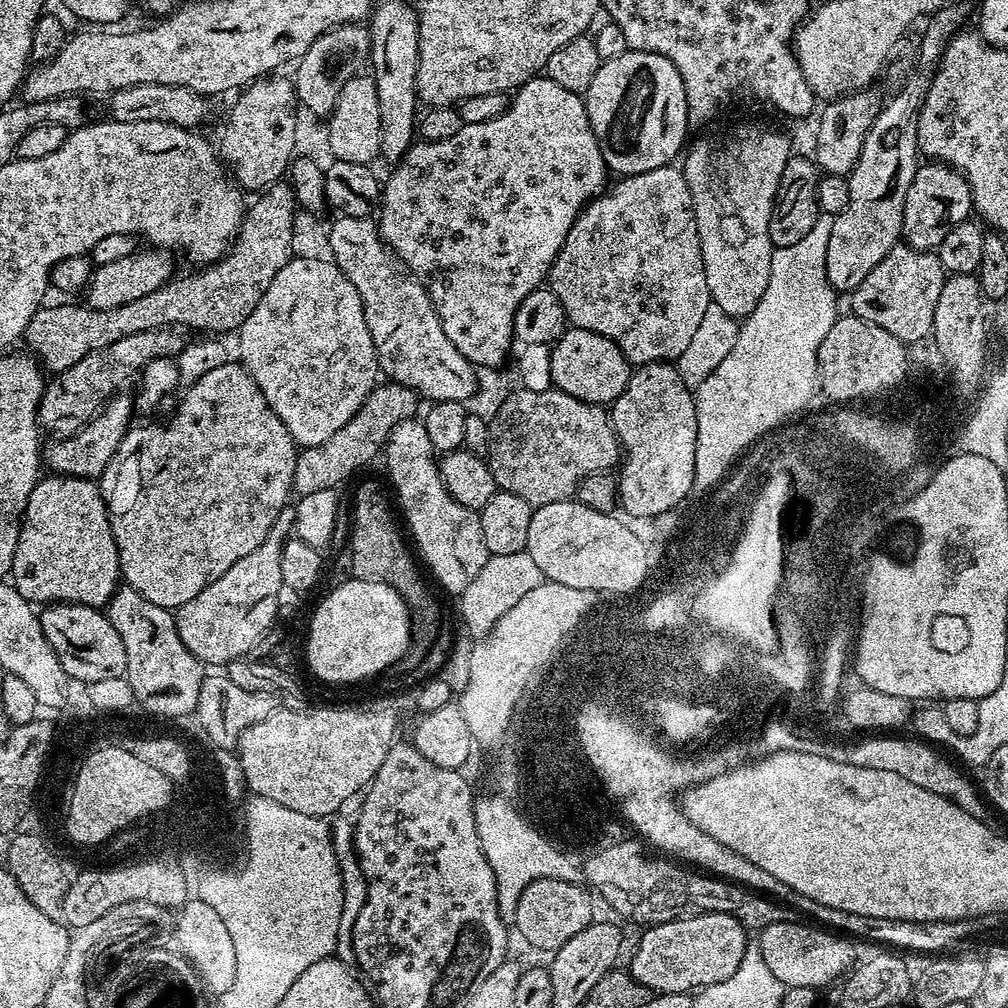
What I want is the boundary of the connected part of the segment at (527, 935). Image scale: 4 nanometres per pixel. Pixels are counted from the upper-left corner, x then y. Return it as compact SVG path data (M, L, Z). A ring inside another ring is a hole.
M542 877L530 882L522 890L514 915L516 928L526 943L541 948L545 954L551 954L566 942L570 942L570 938L574 938L578 930L586 930L586 926L593 923L591 899L593 900L593 897L587 887L552 877Z

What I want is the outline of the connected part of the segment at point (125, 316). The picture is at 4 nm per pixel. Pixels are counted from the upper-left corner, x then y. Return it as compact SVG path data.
M291 183L269 184L253 200L256 201L247 205L234 243L216 263L196 270L193 276L184 276L181 280L173 278L154 290L154 294L134 298L134 302L110 310L90 308L84 302L60 304L57 308L42 306L23 329L33 348L29 349L49 373L55 374L74 366L74 362L86 358L86 354L102 350L102 346L110 346L110 342L118 342L118 338L144 330L183 326L206 332L202 334L235 333L254 306L258 306L266 286L274 282L274 274L293 257L291 234L298 205Z

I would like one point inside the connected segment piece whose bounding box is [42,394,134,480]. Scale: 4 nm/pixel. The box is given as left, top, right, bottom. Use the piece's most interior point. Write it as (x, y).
(86, 453)

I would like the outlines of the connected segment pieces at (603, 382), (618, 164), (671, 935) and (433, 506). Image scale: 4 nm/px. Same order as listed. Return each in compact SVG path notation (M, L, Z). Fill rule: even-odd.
M569 327L562 338L551 345L551 349L550 374L553 385L582 402L611 406L620 397L622 390L626 390L633 374L620 347L610 342L610 338L594 334L594 330Z
M629 50L618 54L618 58L603 61L584 96L584 108L588 111L588 125L600 141L604 161L617 177L658 170L672 164L675 156L679 157L685 151L684 139L690 131L686 86L682 86L682 74L678 74L674 62L670 62L670 58L662 54Z
M703 912L694 918L671 920L643 929L644 937L632 956L630 971L649 993L686 992L726 982L738 970L750 946L744 923L725 912Z
M413 418L411 420L404 420L398 426L394 426L394 430L388 436L388 441L384 444L382 449L382 461L384 460L384 464L388 467L388 476L392 479L392 484L396 487L396 496L400 499L400 508L399 511L402 513L404 511L404 516L408 519L408 528L407 531L410 533L412 531L412 536L416 539L416 544L420 547L420 556L419 559L423 561L425 560L428 563L428 568L430 571L436 575L436 580L441 584L442 587L445 588L448 592L455 592L455 594L461 594L466 590L468 586L470 586L471 582L474 581L475 576L478 574L480 570L486 564L490 554L486 550L486 542L482 538L482 522L480 521L480 513L475 508L467 508L466 506L462 506L462 502L458 502L453 498L453 496L448 492L447 486L444 485L444 479L442 478L442 474L440 473L440 465L438 463L438 453L436 451L435 446L430 442L430 434L426 434L426 426L419 419Z

